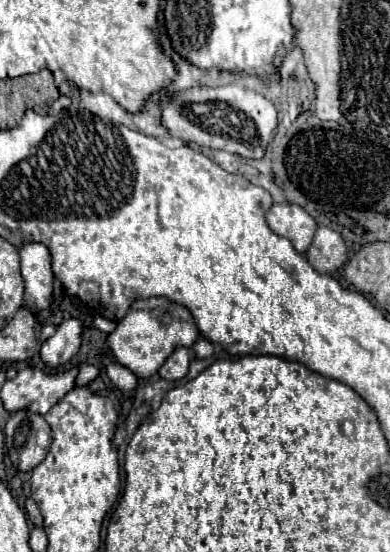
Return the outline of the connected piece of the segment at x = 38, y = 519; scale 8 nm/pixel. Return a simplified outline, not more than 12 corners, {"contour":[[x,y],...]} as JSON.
{"contour":[[33,499],[25,501],[25,511],[33,525],[43,525],[43,515]]}

